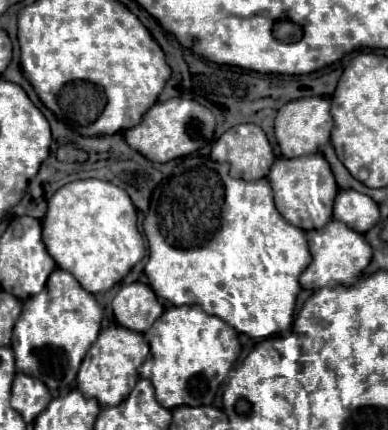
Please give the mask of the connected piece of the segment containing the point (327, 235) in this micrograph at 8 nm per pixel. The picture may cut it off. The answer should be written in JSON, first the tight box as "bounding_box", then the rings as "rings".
{"bounding_box":[300,220,372,290],"rings":[[[330,220],[320,230],[308,230],[306,238],[308,238],[312,262],[302,272],[300,286],[308,290],[318,290],[318,288],[336,286],[336,284],[354,284],[372,258],[372,248],[364,240],[364,236],[360,232],[352,232],[352,228],[348,228],[346,224],[340,224],[338,220]]]}

